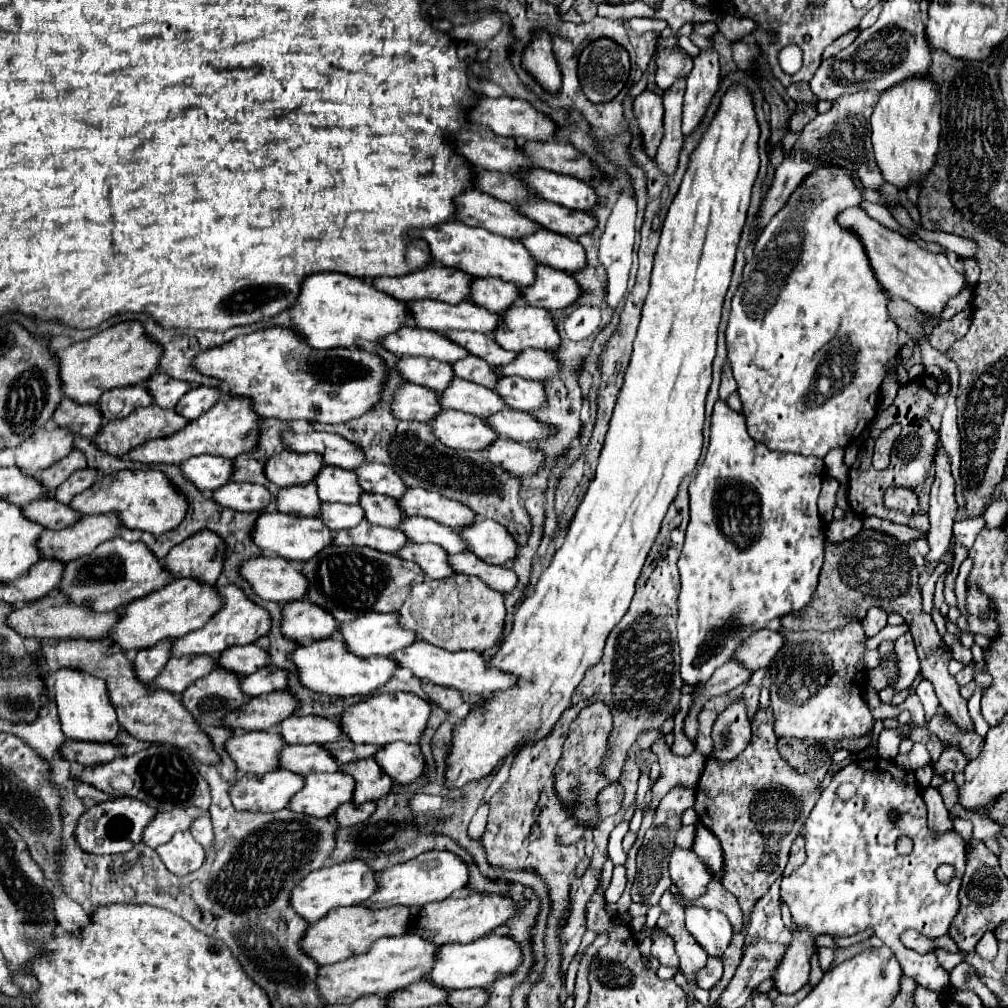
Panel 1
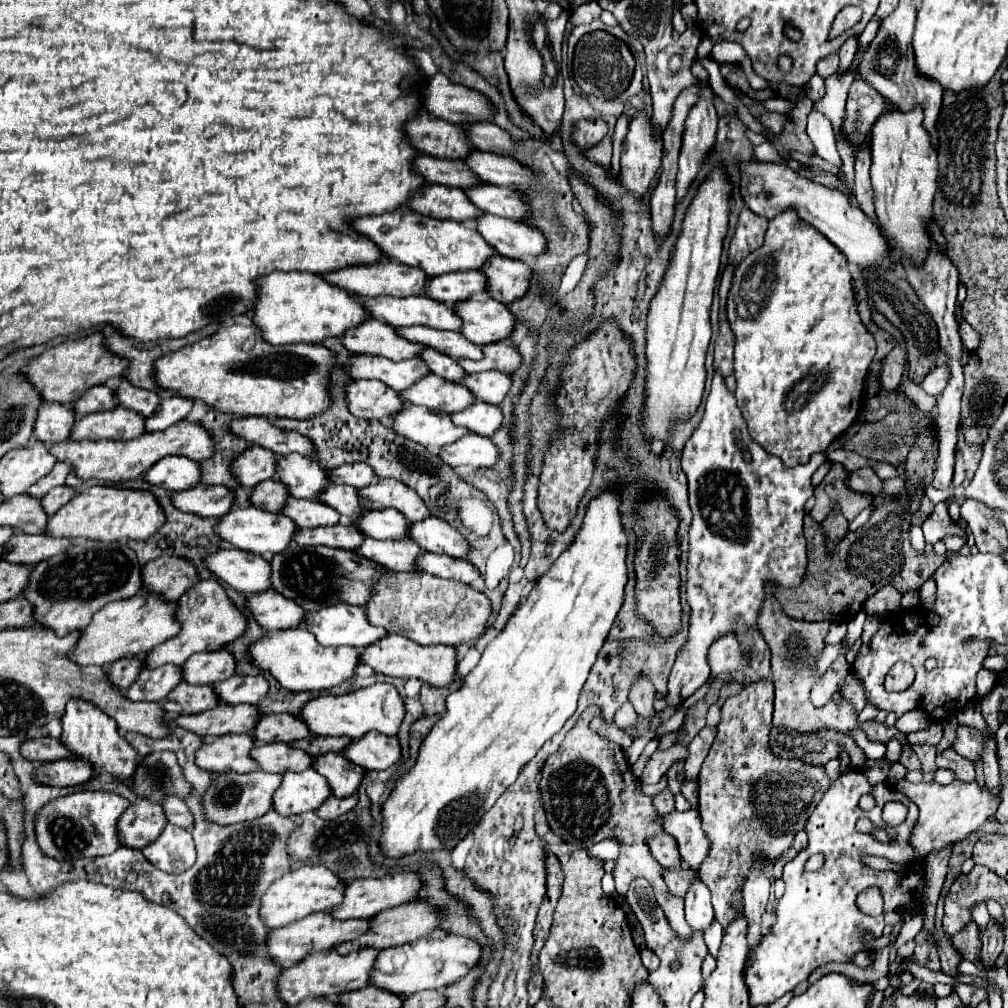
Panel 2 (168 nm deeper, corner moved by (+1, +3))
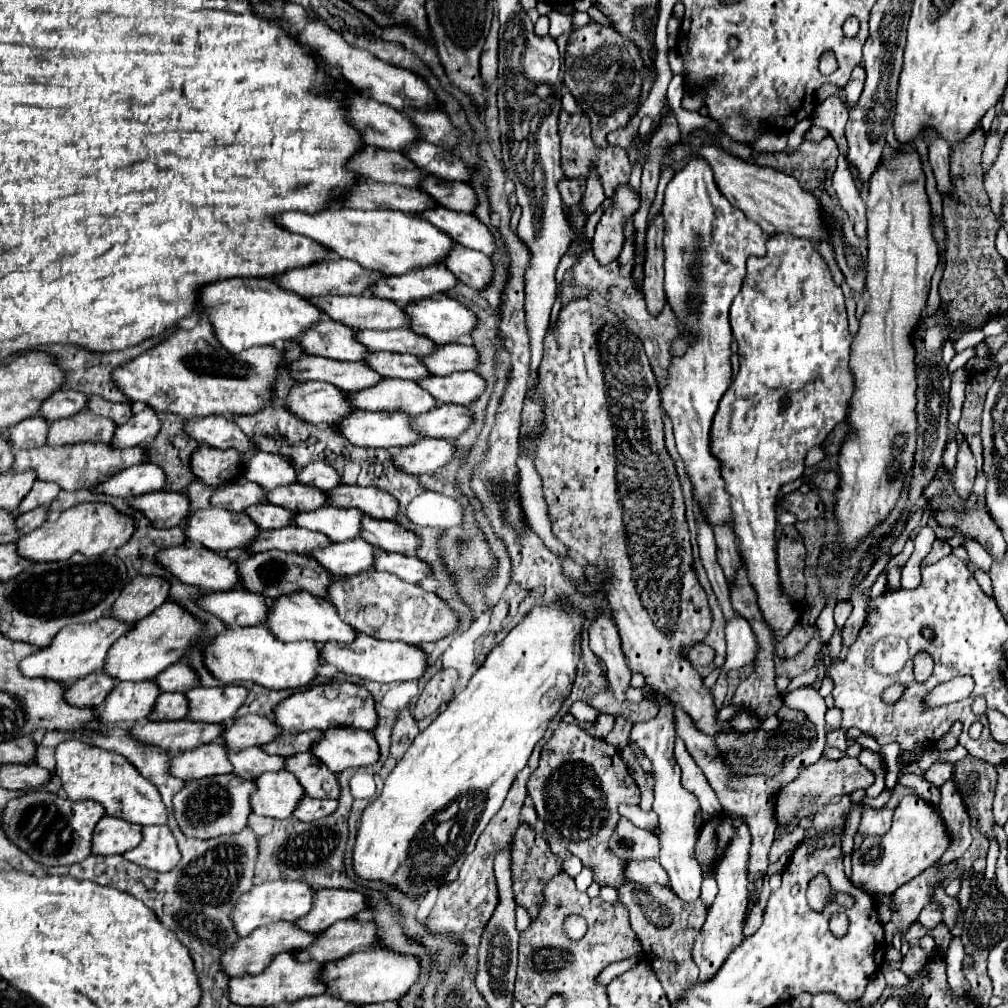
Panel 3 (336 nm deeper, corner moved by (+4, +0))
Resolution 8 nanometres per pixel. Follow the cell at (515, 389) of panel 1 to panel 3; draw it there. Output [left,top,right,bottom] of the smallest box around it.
[418,373,486,405]

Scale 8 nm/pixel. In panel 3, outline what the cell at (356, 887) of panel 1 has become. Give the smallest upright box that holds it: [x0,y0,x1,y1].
[232,881,314,937]

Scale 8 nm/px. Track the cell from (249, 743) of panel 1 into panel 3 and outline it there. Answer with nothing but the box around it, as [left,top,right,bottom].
[170,741,232,781]

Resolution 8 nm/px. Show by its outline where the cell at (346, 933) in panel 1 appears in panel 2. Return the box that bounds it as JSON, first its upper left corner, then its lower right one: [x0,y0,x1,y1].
[267,912,369,968]

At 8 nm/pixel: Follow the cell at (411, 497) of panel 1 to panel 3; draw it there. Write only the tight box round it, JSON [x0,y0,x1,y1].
[328,483,398,519]

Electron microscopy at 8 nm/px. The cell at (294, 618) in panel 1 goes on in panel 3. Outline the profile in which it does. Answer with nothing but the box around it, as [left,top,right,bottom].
[200,589,270,627]

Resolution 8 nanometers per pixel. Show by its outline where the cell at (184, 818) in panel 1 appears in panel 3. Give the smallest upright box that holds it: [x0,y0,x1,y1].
[92,817,142,855]

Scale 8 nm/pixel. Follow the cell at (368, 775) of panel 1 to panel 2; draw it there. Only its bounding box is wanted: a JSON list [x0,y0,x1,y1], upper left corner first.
[311,754,365,798]

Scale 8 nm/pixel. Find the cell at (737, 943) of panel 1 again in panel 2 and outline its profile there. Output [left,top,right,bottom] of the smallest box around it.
[699,680,831,928]

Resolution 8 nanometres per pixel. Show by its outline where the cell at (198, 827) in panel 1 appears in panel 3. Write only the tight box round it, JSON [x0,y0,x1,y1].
[54,741,168,825]

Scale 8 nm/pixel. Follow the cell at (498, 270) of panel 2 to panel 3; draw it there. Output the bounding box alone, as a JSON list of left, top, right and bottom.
[444,245,494,291]

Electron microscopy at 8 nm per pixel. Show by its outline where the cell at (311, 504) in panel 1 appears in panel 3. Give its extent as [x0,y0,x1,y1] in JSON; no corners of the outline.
[212,479,266,513]

